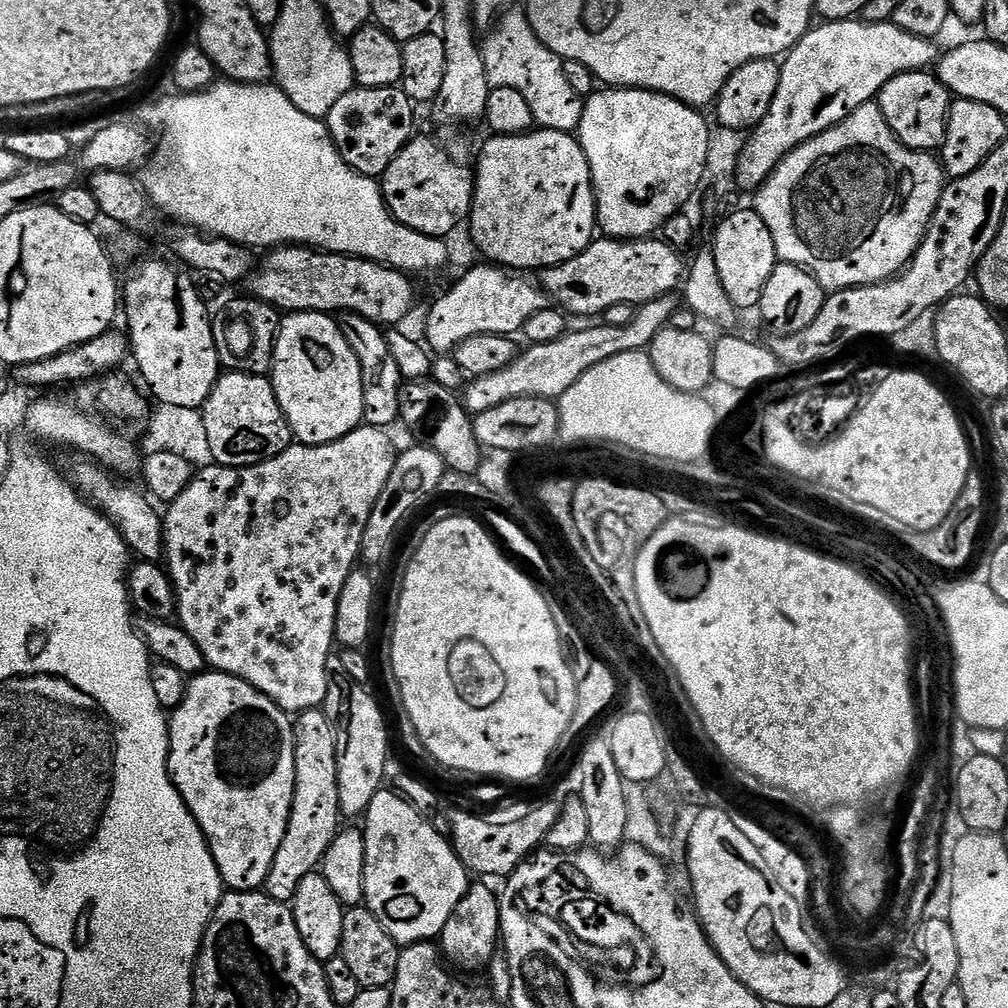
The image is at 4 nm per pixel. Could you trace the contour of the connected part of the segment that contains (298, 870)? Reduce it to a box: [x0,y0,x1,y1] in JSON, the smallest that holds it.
[266,708,342,904]

